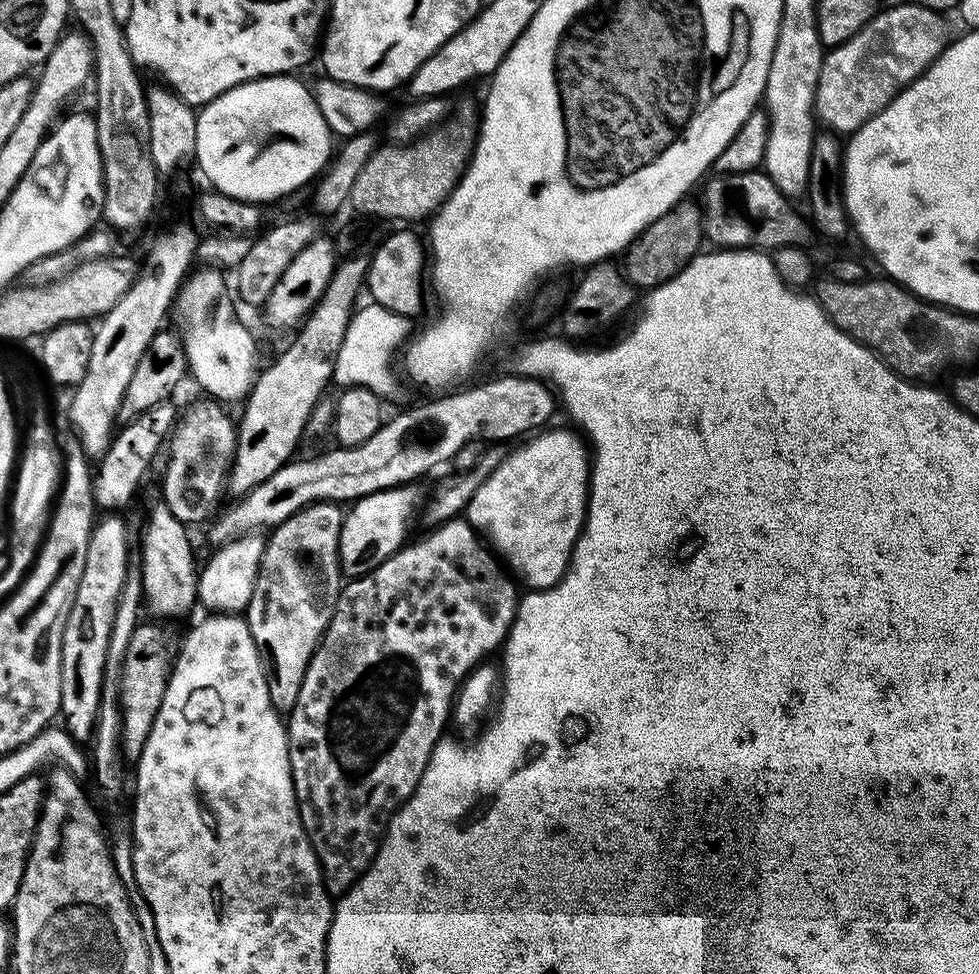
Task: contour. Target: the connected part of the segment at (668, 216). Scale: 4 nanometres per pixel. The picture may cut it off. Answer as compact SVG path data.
M681 202L672 208L662 218L655 220L649 228L644 229L623 253L624 265L622 271L633 287L651 290L657 284L665 284L673 280L686 265L692 261L693 256L701 251L702 244L702 216L689 202Z

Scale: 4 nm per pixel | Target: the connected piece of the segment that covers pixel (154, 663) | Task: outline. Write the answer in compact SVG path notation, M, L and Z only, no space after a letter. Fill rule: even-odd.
M152 622L137 624L134 634L130 634L130 644L126 646L126 656L122 662L122 674L120 675L120 750L123 759L128 762L139 760L142 750L146 746L146 738L150 738L150 730L154 726L154 718L162 706L162 698L166 694L168 677L172 674L174 663L174 644L168 637L168 632L163 628L163 623Z

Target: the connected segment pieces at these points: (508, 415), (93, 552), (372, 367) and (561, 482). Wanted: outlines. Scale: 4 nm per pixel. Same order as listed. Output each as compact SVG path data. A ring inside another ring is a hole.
M503 375L497 380L488 380L477 388L464 388L461 392L452 390L447 394L437 395L440 397L430 401L429 404L420 404L409 412L400 412L392 421L381 423L377 432L361 445L353 448L332 446L329 452L324 452L321 456L314 456L310 460L296 458L282 465L273 476L266 478L266 482L262 482L254 490L250 490L236 500L236 505L209 530L209 538L213 540L213 545L224 545L233 538L264 530L260 528L271 529L316 501L355 502L362 496L383 492L385 488L412 484L423 472L428 472L439 464L447 465L456 451L471 440L511 442L510 440L515 436L523 437L525 434L543 429L547 425L544 423L551 418L552 411L558 408L558 400L553 389L545 381L531 380L529 376Z
M108 514L105 520L97 519L92 525L89 546L86 549L85 570L81 582L77 586L74 604L66 618L65 630L61 644L61 706L59 715L64 718L63 727L77 742L91 741L96 731L96 716L100 712L100 695L104 685L104 667L106 666L106 650L110 642L110 630L114 622L114 614L118 606L118 598L122 594L122 586L126 582L126 574L130 557L128 557L128 528L124 525L123 515Z
M375 302L357 307L348 329L342 338L342 346L332 367L332 380L347 388L368 388L380 398L386 398L396 388L396 376L392 373L392 355L409 339L409 317L400 316Z
M560 428L548 431L525 439L521 448L513 447L505 460L478 486L466 507L468 523L477 533L487 537L503 563L517 577L520 575L532 590L553 588L567 572L568 562L572 559L572 547L576 545L576 539L584 526L590 491L590 452L585 441L575 431L563 432Z

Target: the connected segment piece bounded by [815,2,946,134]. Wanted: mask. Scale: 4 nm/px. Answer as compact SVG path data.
M916 2L900 4L897 8L888 8L882 12L873 15L862 31L851 36L846 43L831 49L821 62L821 74L815 94L815 115L821 125L824 123L836 132L857 132L872 116L880 113L897 92L907 88L923 72L927 72L946 47L944 24L940 21L939 11L925 8L923 3Z

